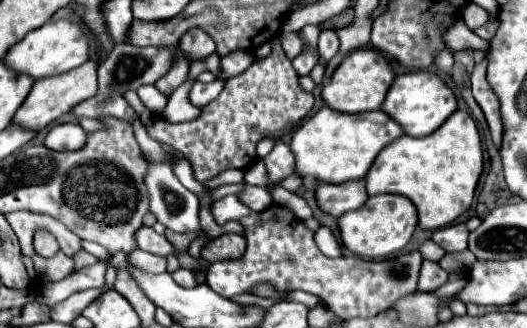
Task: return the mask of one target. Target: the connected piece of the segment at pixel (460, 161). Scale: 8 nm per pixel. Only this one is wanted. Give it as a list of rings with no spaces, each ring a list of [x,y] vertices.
[[[456,110],[436,132],[424,138],[400,136],[388,144],[366,174],[370,196],[396,192],[412,200],[418,210],[418,228],[438,230],[452,224],[472,204],[482,174],[482,140],[472,116]]]

